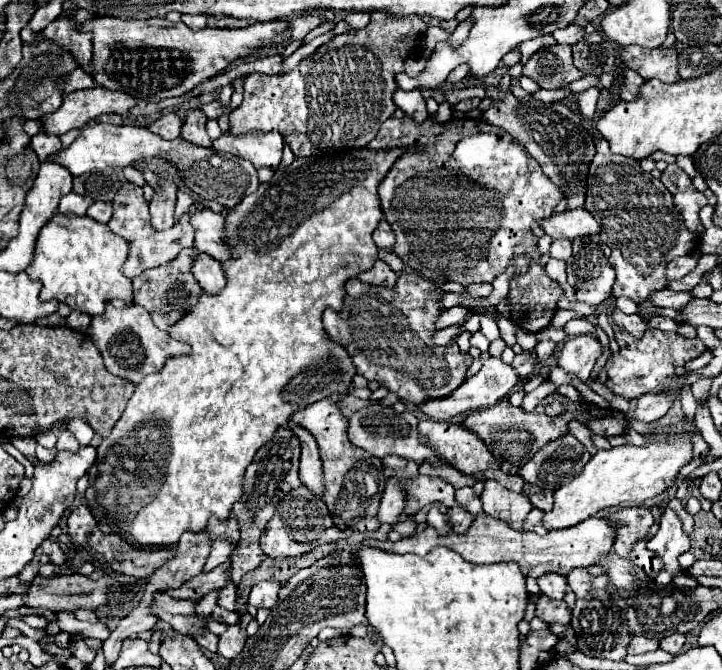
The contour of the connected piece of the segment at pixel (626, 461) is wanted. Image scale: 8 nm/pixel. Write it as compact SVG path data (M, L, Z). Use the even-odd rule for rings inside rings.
M684 418L672 426L674 442L652 442L648 446L622 446L612 450L598 450L584 466L584 470L566 486L554 492L554 508L546 512L542 524L546 530L570 528L606 508L640 506L642 502L660 496L674 484L680 468L692 458L692 442L684 432Z

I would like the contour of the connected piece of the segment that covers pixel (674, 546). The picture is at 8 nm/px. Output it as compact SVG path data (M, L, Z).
M666 508L660 520L660 530L654 534L652 540L648 540L646 546L662 556L662 570L655 578L655 584L668 586L672 578L680 574L678 556L690 550L690 538L684 534L676 512Z

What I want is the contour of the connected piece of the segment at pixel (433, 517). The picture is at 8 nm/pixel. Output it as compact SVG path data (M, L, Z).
M432 508L432 510L428 512L428 526L436 528L440 534L446 534L446 532L450 532L450 530L452 530L452 528L450 528L450 524L446 522L444 514L442 514L438 508Z

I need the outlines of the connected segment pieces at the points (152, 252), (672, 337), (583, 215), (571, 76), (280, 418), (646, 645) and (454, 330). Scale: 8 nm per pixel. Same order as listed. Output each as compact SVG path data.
M126 182L124 188L120 188L120 192L116 194L114 198L114 214L108 222L110 230L122 238L126 238L128 246L130 246L130 252L128 252L128 260L124 262L122 266L122 274L126 274L130 280L140 276L144 270L148 268L156 268L156 266L162 266L170 260L174 260L174 256L182 250L182 248L192 248L194 244L194 230L190 226L190 216L198 210L196 206L190 208L188 214L182 216L182 222L176 224L174 228L170 230L164 230L164 232L156 232L152 226L150 226L150 214L148 214L148 204L142 196L142 188L136 186L136 184L130 184Z
M648 330L644 338L634 338L628 332L616 332L614 338L620 350L618 354L612 354L612 358L606 362L606 370L608 370L606 386L614 396L622 396L626 400L638 398L648 392L658 394L670 390L678 380L674 368L684 366L686 362L698 358L706 350L700 338L690 340L678 336L676 332L662 332L662 330Z
M584 208L556 212L550 218L544 218L540 222L540 228L550 238L568 238L568 240L574 240L578 236L590 236L600 230L594 216Z
M552 46L548 50L536 52L526 64L524 64L524 76L538 82L544 90L556 90L564 88L574 80L582 78L582 72L578 72L572 64L572 48L570 46Z
M356 148L356 150L328 154L328 156L296 158L288 168L276 170L274 176L268 182L260 184L254 194L246 196L236 208L226 212L224 236L226 236L226 244L232 252L232 258L226 264L222 264L222 270L226 272L226 288L222 288L222 292L216 296L202 292L198 296L198 304L192 306L190 312L168 330L168 334L172 338L178 338L178 340L184 340L186 344L190 344L190 348L192 348L190 354L170 358L158 374L144 376L144 380L136 386L136 392L130 398L126 410L122 412L120 420L112 428L110 436L104 438L102 444L96 448L98 456L96 456L96 462L92 464L92 468L88 470L90 486L86 490L86 500L88 500L88 506L90 506L92 514L96 516L96 520L106 520L116 534L120 534L122 538L126 538L134 544L140 544L140 546L174 546L174 544L178 544L182 532L204 530L208 524L208 518L212 514L216 514L220 520L226 520L232 510L232 504L236 500L240 500L240 496L242 496L244 470L252 462L256 450L262 444L266 444L280 426L286 426L288 418L294 412L298 412L326 396L346 394L350 390L356 368L354 368L350 356L346 354L346 350L340 344L332 342L330 336L326 334L326 330L322 326L322 314L326 308L340 312L344 306L346 282L352 278L358 278L360 272L370 270L374 266L374 262L378 260L378 248L372 240L372 232L378 228L380 220L384 218L380 198L378 198L378 184L384 180L388 170L394 166L398 156L402 156L404 152L406 152L406 148L392 148L392 150L378 150L378 152L374 152L370 148Z
M634 636L628 646L628 654L644 654L644 652L650 652L656 648L658 648L656 640L650 640L646 636Z
M454 325L443 330L438 330L433 336L433 343L437 346L447 345L453 337L460 333L460 329L460 327Z

